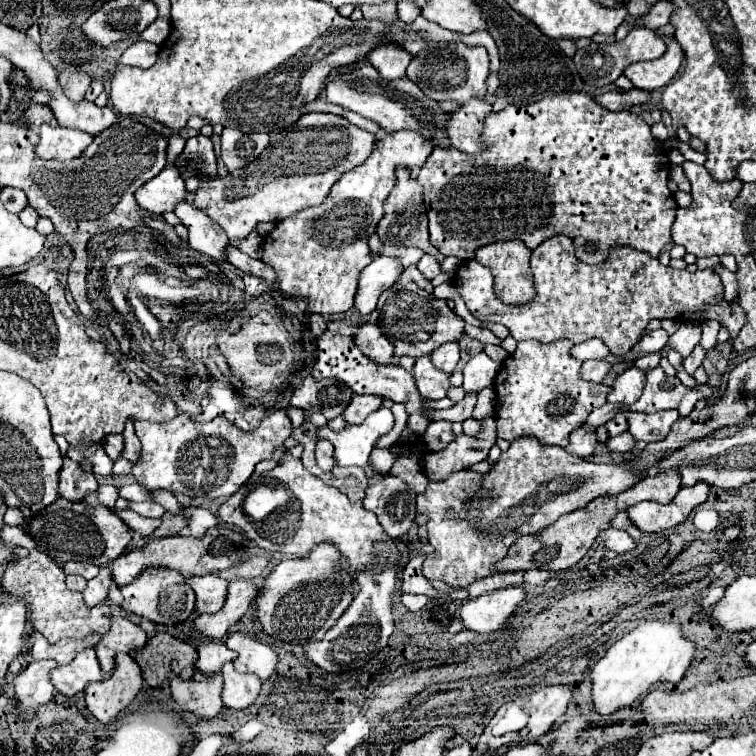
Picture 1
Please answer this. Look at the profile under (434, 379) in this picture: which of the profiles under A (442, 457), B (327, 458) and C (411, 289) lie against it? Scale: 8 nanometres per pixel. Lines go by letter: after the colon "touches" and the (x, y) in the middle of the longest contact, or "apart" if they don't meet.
A: apart
B: apart
C: touches (422, 356)

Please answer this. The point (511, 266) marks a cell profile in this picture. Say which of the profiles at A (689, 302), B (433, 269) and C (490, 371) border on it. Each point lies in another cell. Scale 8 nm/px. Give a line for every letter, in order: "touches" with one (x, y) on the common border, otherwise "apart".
A: touches (493, 287)
B: apart
C: apart

